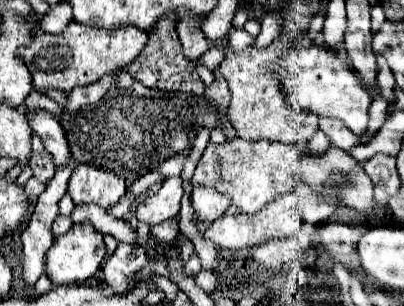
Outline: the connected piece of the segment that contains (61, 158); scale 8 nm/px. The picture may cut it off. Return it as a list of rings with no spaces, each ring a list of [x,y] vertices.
[[[27,112],[27,118],[29,118],[33,132],[43,138],[47,152],[53,154],[55,166],[61,168],[61,166],[73,164],[73,158],[67,146],[67,138],[65,138],[65,132],[61,130],[63,126],[59,124],[59,120],[49,112],[35,112],[35,114]]]

